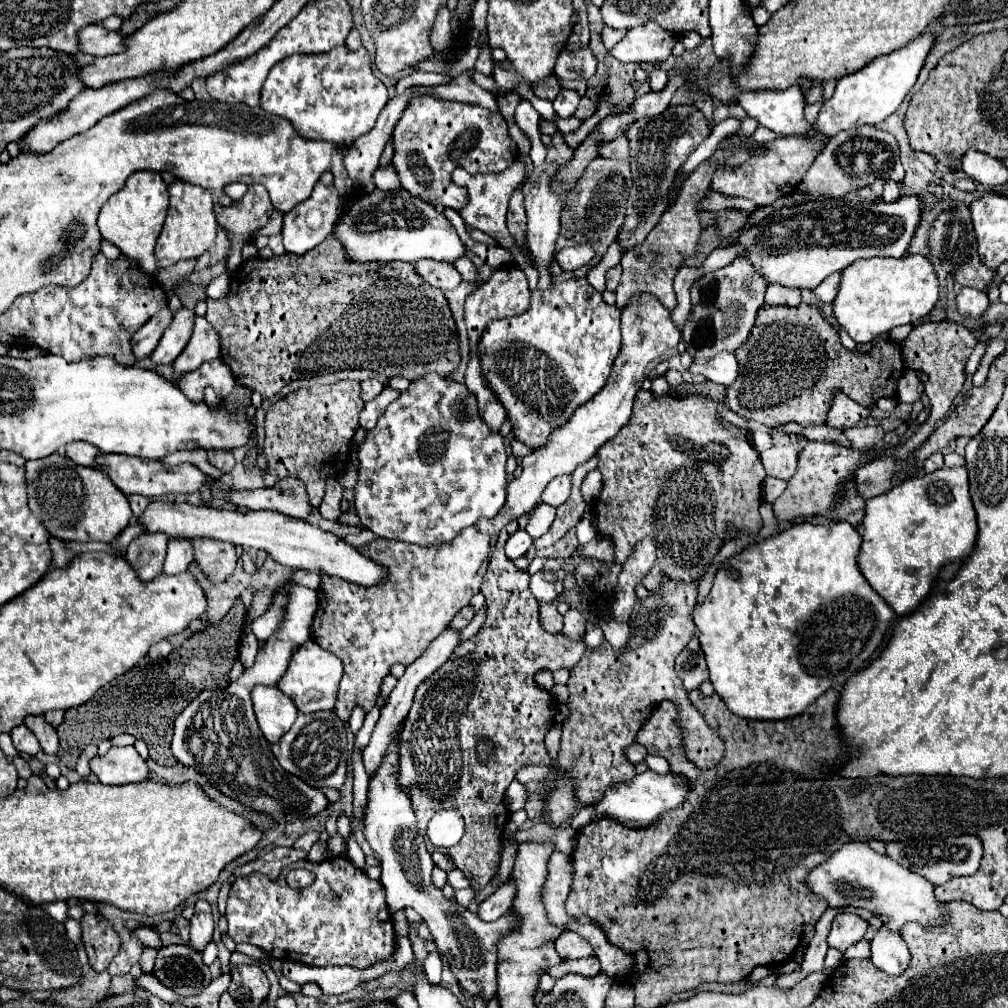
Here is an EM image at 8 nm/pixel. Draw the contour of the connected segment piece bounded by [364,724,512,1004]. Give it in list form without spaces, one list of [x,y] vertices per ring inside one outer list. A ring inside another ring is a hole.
[[[402,724],[400,728],[390,736],[390,746],[378,766],[378,770],[370,776],[368,782],[368,808],[364,814],[364,836],[370,842],[370,846],[374,848],[374,852],[380,856],[382,862],[382,878],[380,882],[386,888],[386,902],[388,902],[388,910],[394,914],[398,910],[404,910],[408,906],[412,906],[428,924],[432,938],[440,950],[440,954],[448,960],[452,974],[456,976],[458,984],[472,996],[472,998],[482,998],[484,1004],[488,1004],[494,994],[496,994],[496,936],[500,936],[500,932],[504,932],[504,928],[508,928],[508,924],[512,924],[512,914],[504,914],[502,918],[498,918],[496,922],[482,922],[476,914],[472,914],[466,906],[458,904],[456,898],[448,900],[444,898],[442,890],[436,888],[430,880],[430,872],[434,868],[432,856],[428,854],[426,846],[424,846],[424,838],[418,834],[418,826],[416,826],[416,814],[412,808],[412,800],[410,800],[410,790],[404,788],[398,782],[398,760],[400,760],[400,732],[402,732]]]

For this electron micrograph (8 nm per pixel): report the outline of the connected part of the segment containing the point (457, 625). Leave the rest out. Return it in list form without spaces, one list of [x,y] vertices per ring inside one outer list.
[[[466,606],[466,608],[462,608],[462,610],[456,614],[456,618],[450,622],[450,628],[462,630],[462,628],[466,628],[466,626],[472,622],[472,618],[474,618],[474,610],[472,610],[472,606]]]

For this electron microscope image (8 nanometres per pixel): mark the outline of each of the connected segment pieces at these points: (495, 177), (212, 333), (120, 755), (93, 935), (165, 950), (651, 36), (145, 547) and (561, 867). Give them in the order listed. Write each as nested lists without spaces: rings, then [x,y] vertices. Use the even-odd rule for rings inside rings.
[[[516,160],[508,170],[504,172],[498,172],[498,174],[466,174],[464,170],[456,170],[454,172],[454,182],[456,184],[462,184],[466,190],[468,190],[468,204],[458,212],[462,216],[462,220],[466,224],[470,224],[472,228],[476,230],[482,230],[486,232],[488,236],[492,236],[502,248],[508,248],[510,254],[512,254],[512,260],[514,264],[524,270],[524,274],[528,276],[528,284],[530,284],[530,290],[534,290],[538,286],[538,270],[528,262],[528,258],[520,252],[520,248],[516,246],[516,240],[514,236],[508,232],[506,228],[506,212],[508,212],[508,202],[512,198],[512,192],[518,188],[518,184],[526,178],[526,168],[524,168],[524,162],[522,160]]]
[[[196,316],[194,332],[184,348],[184,352],[174,360],[174,370],[178,374],[186,374],[200,367],[206,360],[214,360],[220,356],[220,334],[210,326],[204,316]]]
[[[112,746],[103,757],[89,762],[91,771],[106,785],[124,785],[148,780],[148,766],[134,746]]]
[[[86,912],[80,918],[82,938],[88,954],[88,962],[96,972],[108,970],[112,958],[120,950],[120,936],[102,914]]]
[[[186,944],[162,946],[152,974],[182,996],[202,992],[210,984],[210,968],[202,962],[202,954]]]
[[[648,22],[644,26],[634,26],[626,32],[626,36],[610,50],[614,58],[620,62],[660,62],[672,54],[678,38],[660,28],[656,22]]]
[[[154,532],[154,534],[142,534],[130,542],[128,554],[124,558],[130,562],[130,566],[136,570],[142,582],[148,582],[162,572],[168,540],[170,538],[166,534]]]
[[[554,852],[550,860],[550,874],[544,886],[544,904],[548,918],[556,924],[568,924],[568,920],[572,920],[564,908],[570,888],[572,888],[572,856],[564,852]]]

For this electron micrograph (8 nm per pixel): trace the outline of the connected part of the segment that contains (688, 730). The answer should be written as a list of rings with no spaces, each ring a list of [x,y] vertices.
[[[664,582],[658,592],[650,592],[646,600],[638,600],[632,616],[630,616],[630,638],[628,644],[624,646],[622,652],[616,652],[606,640],[602,646],[596,650],[586,650],[584,656],[580,658],[578,664],[570,668],[570,678],[568,678],[568,718],[562,724],[562,748],[558,752],[558,764],[576,780],[576,790],[578,790],[578,800],[580,804],[594,804],[604,796],[604,790],[610,788],[610,784],[628,780],[636,774],[636,768],[628,758],[624,756],[624,748],[634,742],[640,726],[648,720],[652,710],[664,702],[670,700],[678,706],[678,720],[680,720],[680,738],[682,738],[682,748],[684,756],[696,764],[700,770],[714,768],[720,764],[724,756],[724,740],[718,736],[714,728],[708,726],[704,716],[692,706],[688,700],[688,692],[682,686],[682,680],[678,678],[674,670],[674,658],[680,654],[680,650],[688,644],[688,640],[694,636],[694,624],[690,618],[690,608],[694,608],[698,598],[698,584],[684,584],[684,582]]]

